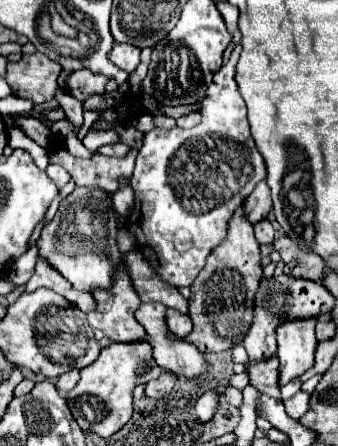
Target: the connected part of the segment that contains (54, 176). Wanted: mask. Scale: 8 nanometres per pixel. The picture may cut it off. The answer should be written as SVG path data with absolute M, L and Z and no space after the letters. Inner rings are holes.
M48 165L48 169L46 169L46 175L58 185L58 187L64 187L66 183L70 183L70 173L64 169L64 167L60 167L60 165Z

